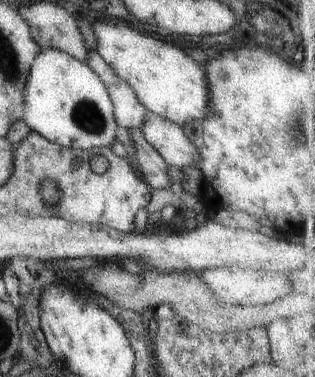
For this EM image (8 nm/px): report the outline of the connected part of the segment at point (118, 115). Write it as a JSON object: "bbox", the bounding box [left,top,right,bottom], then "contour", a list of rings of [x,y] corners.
{"bbox":[84,50,148,131],"contour":[[[88,50],[84,62],[99,77],[107,89],[113,107],[115,124],[127,131],[141,131],[148,110],[145,110],[137,102],[132,88],[109,68],[109,65],[99,56],[97,51]]]}

